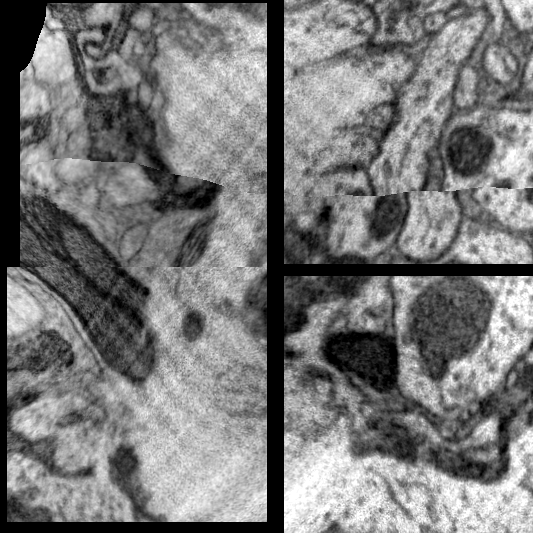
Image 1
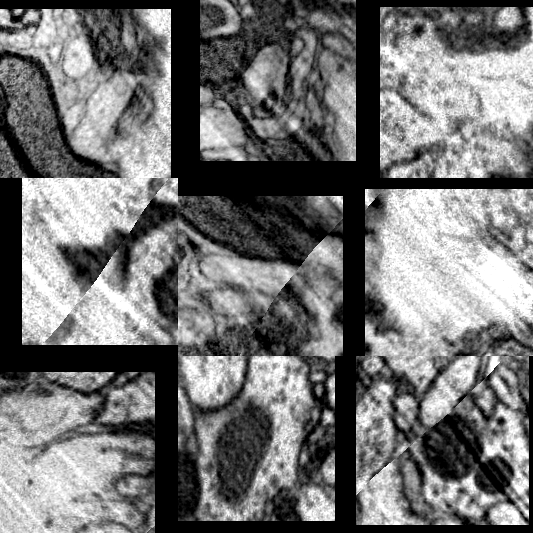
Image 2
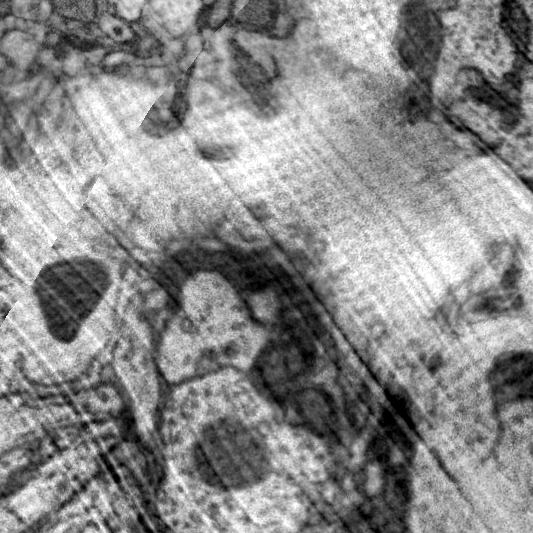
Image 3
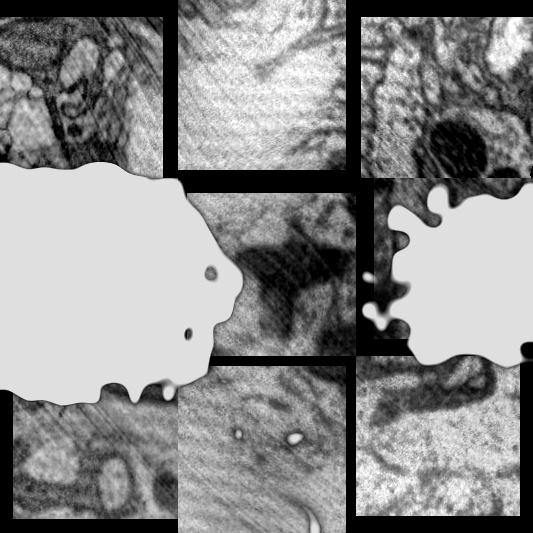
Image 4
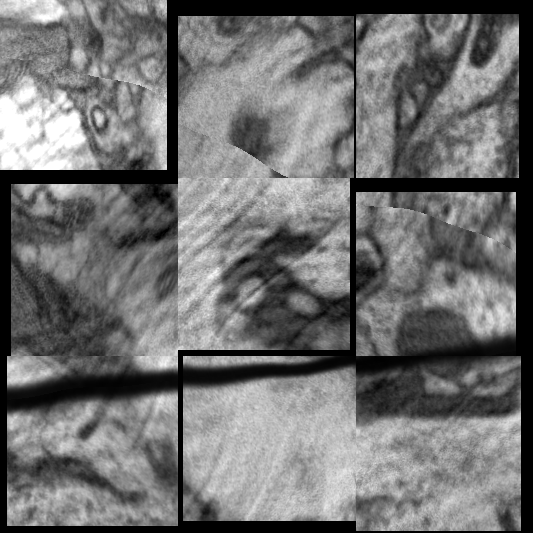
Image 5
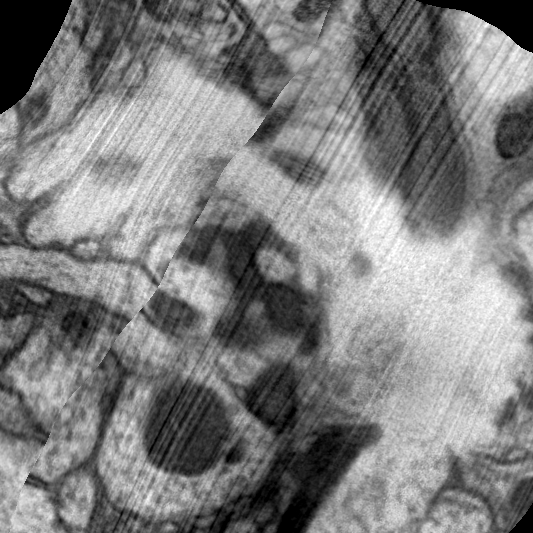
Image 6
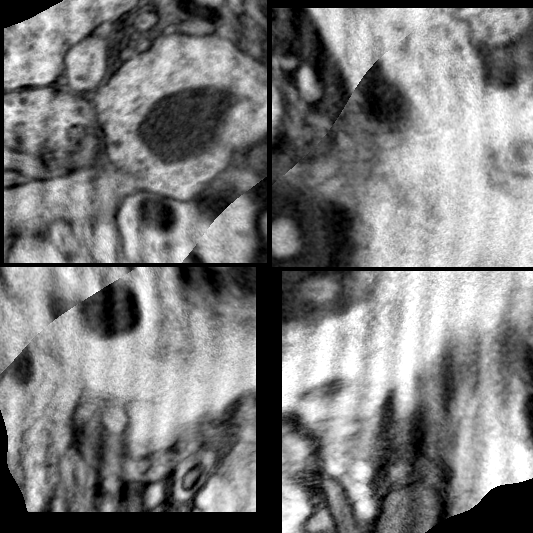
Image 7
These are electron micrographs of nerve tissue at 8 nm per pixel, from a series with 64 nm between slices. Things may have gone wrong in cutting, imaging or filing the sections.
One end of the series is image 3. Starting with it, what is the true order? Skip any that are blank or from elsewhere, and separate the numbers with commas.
3, 7, 5, 6, 1, 4, 2

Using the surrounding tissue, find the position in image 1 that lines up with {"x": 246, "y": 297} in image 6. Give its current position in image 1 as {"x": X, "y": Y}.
{"x": 312, "y": 282}

